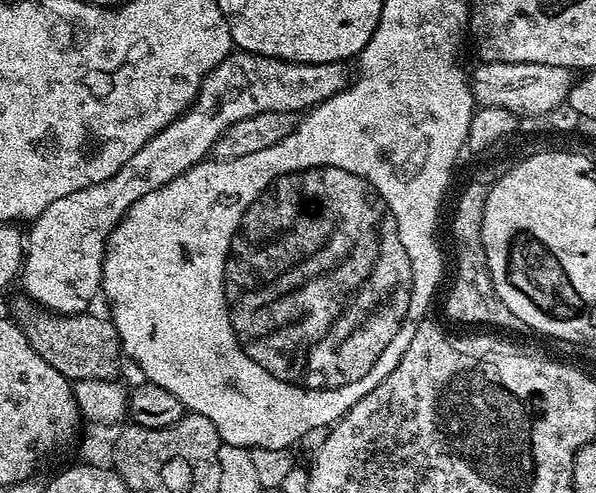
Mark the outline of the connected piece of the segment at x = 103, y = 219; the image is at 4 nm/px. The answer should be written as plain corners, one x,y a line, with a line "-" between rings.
242,50
232,51
231,55
217,65
208,76
203,78
199,93
195,101
183,115
177,117
165,130
161,130
153,138
129,158
113,174
113,178
105,178
105,182
97,182
93,186
85,186
85,190
73,190
73,194
65,194
65,198
57,198
57,202
49,202
45,210
36,216
29,228
29,235
25,240
25,255
21,269
23,288
28,292
34,303
64,316
83,314
98,297
103,283
103,255
107,252
107,240
119,219
123,217
129,206
137,202
145,194
160,188
173,178
177,178
195,164
200,163
214,149
219,141
219,135
233,122
241,122
241,118
253,118
253,114
266,112
294,112
306,113
321,102
333,98
339,92
345,91
349,83
347,76
348,65
343,62
325,62
324,64
306,64
282,60
272,56
262,56
256,52

